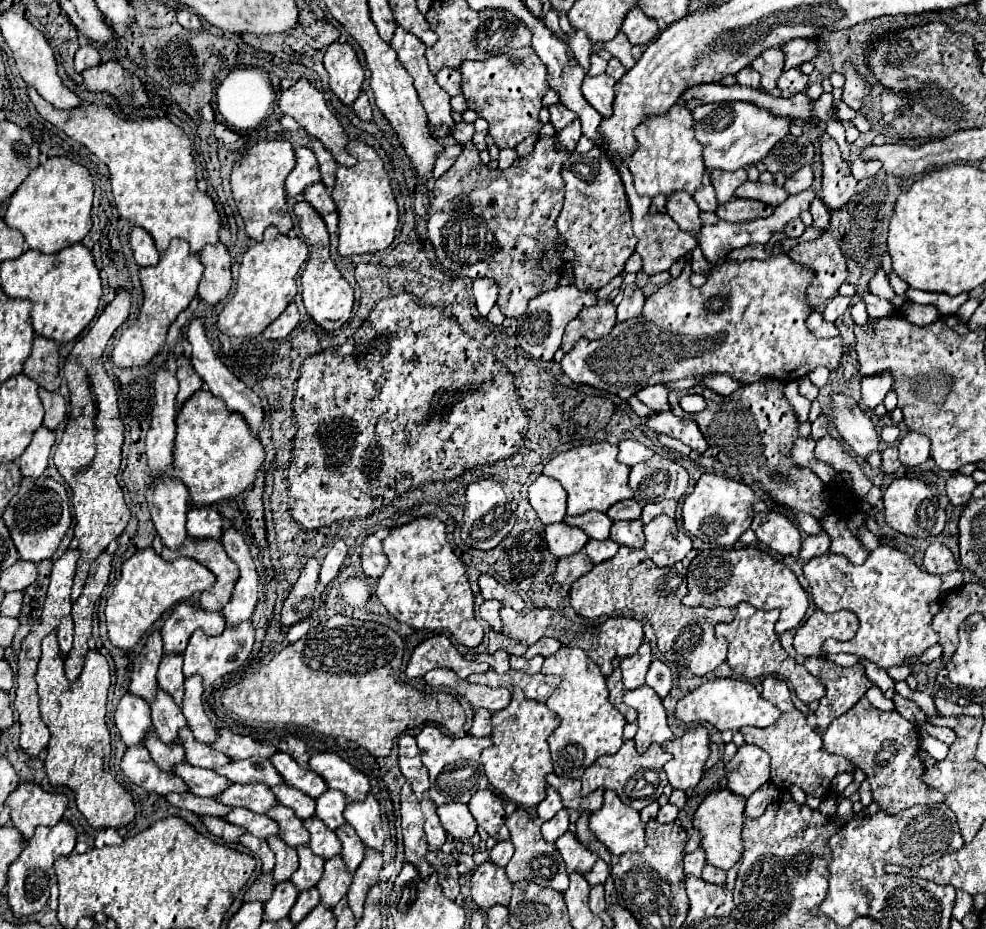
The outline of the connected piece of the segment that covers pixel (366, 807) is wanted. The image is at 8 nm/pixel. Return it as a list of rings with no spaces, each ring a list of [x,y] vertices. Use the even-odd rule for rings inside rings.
[[[371,794],[361,804],[353,804],[353,802],[347,804],[343,816],[355,828],[365,848],[383,852],[383,828],[381,828],[379,804]]]

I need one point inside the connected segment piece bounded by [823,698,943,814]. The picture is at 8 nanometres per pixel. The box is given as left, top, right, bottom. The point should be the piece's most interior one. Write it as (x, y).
(884, 745)

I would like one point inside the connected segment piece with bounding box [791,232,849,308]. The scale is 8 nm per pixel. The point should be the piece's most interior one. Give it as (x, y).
(823, 255)

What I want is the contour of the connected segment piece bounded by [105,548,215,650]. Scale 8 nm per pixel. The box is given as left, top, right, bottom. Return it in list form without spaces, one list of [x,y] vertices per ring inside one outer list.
[[[151,548],[135,552],[123,564],[121,578],[113,588],[113,594],[107,598],[105,620],[111,644],[121,650],[131,650],[169,608],[175,608],[177,604],[189,600],[191,596],[209,590],[213,584],[215,574],[197,560],[177,558],[173,562],[165,562]]]

